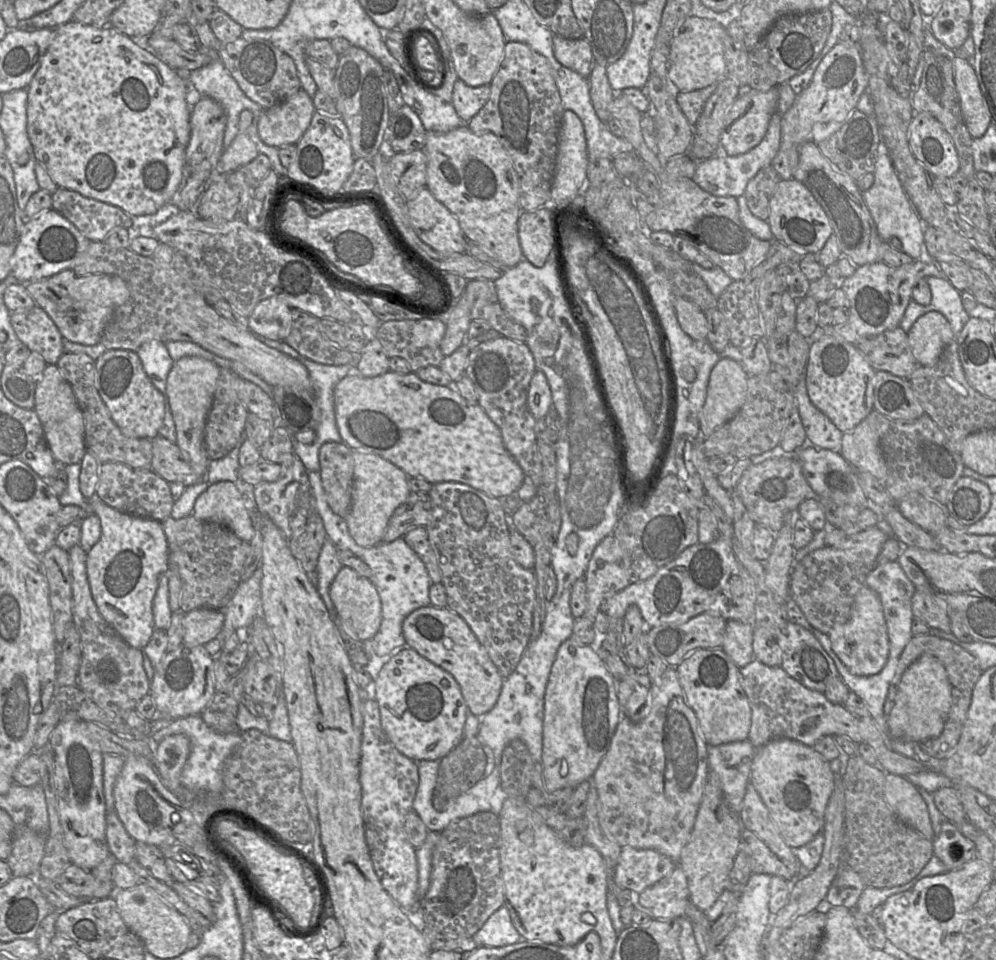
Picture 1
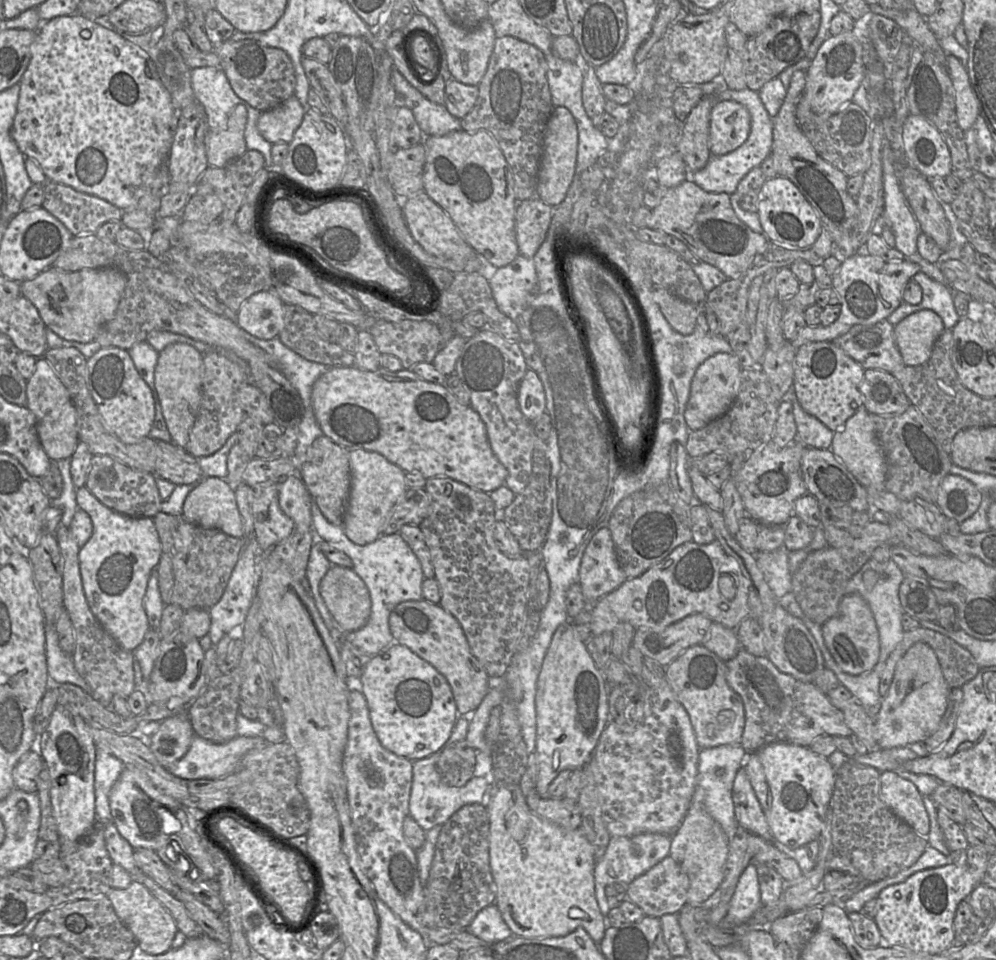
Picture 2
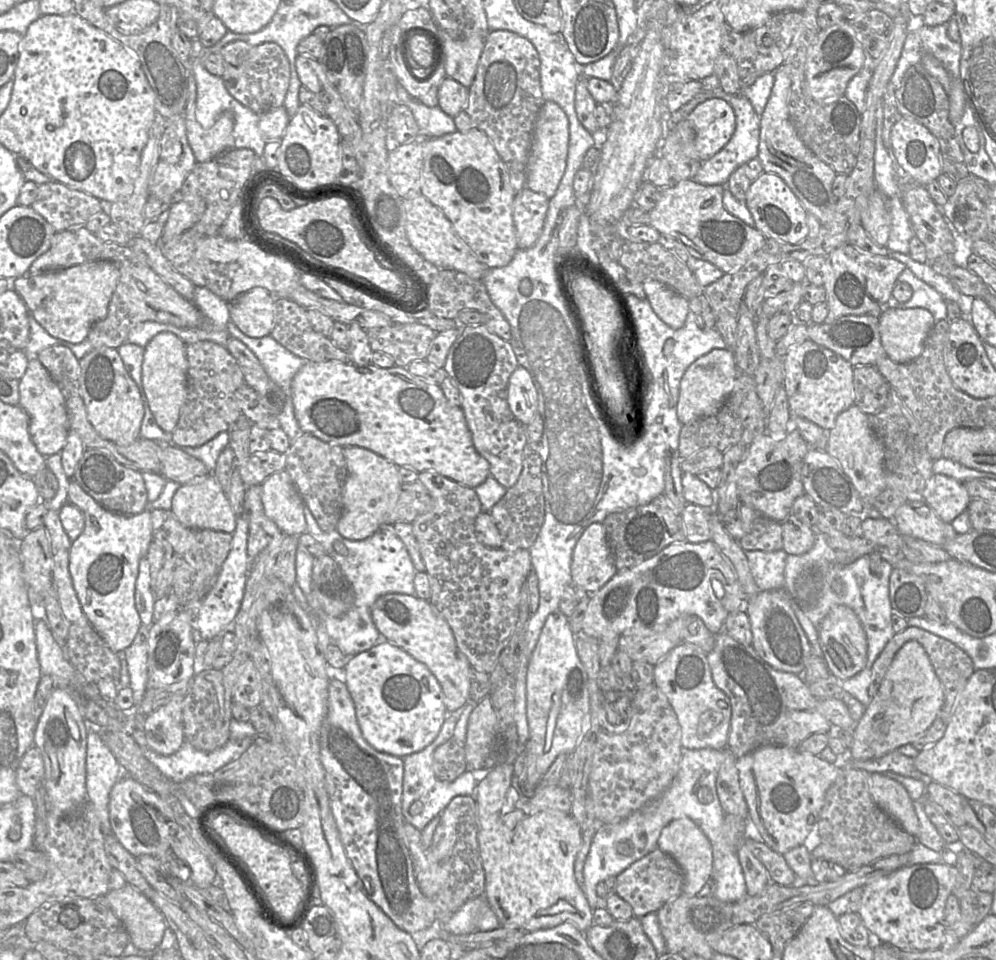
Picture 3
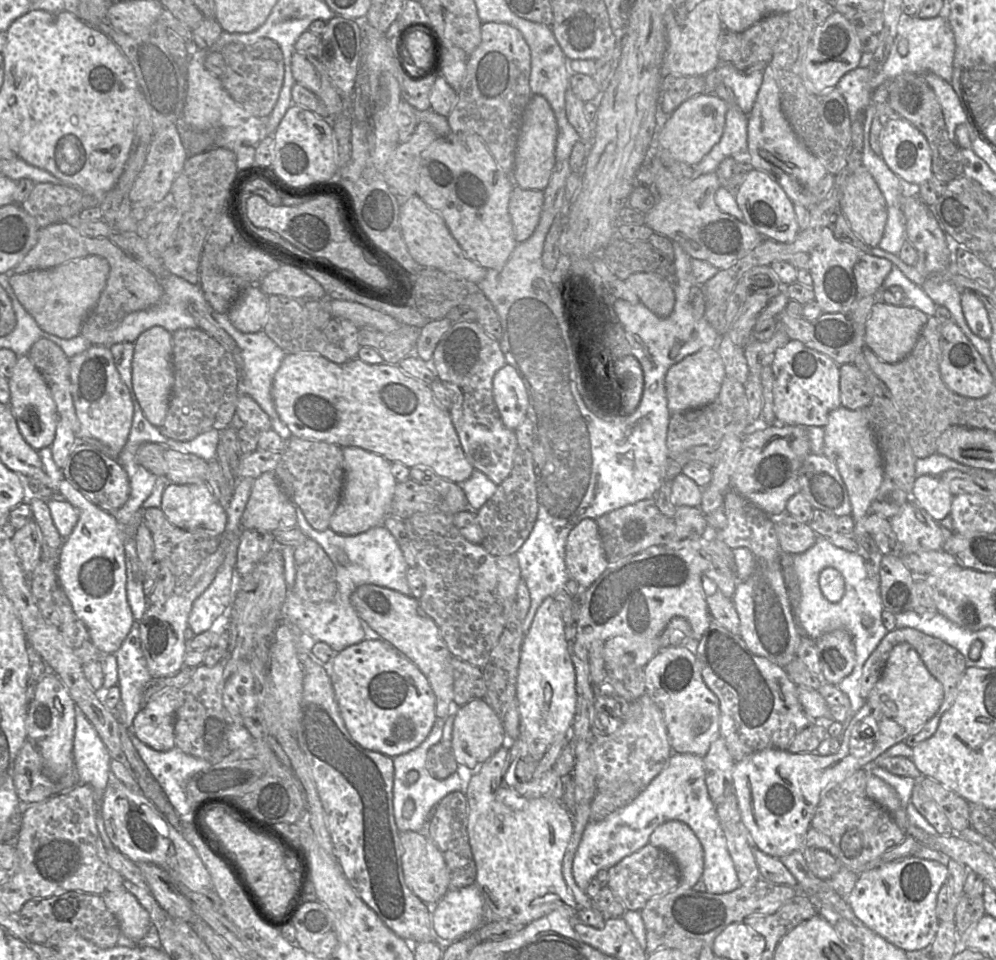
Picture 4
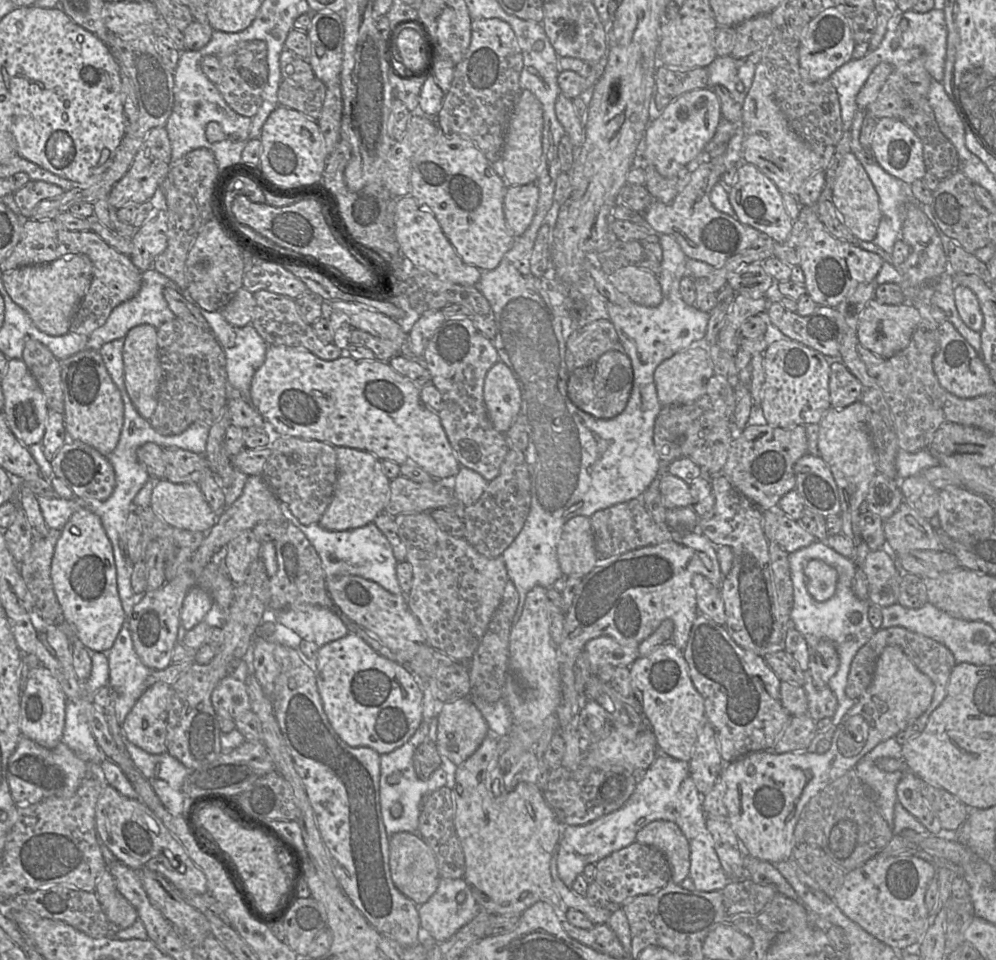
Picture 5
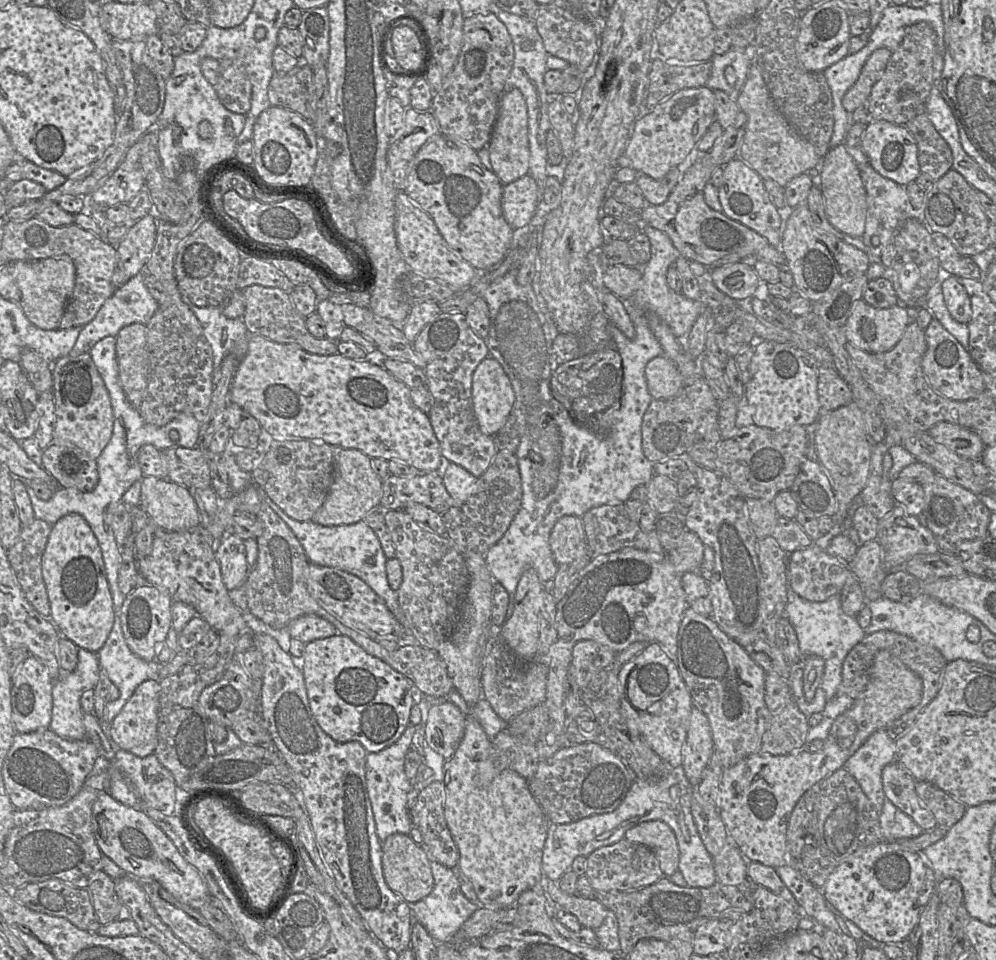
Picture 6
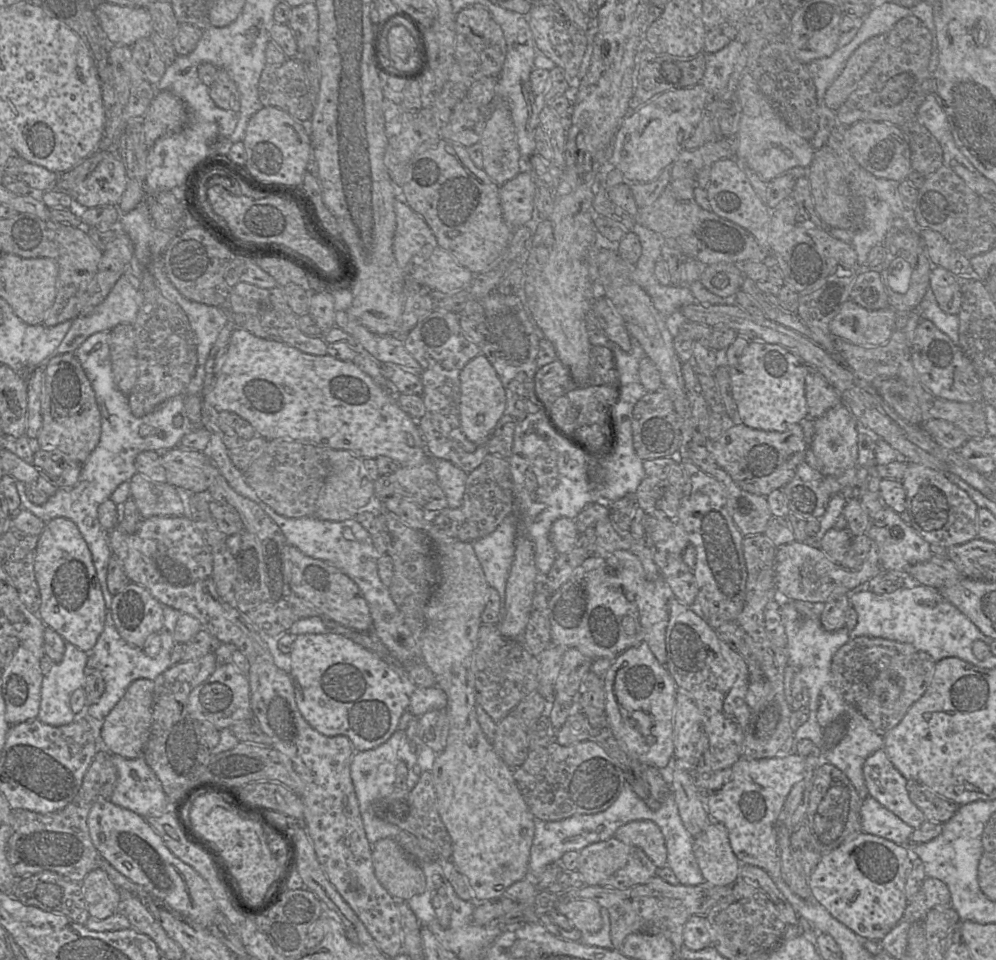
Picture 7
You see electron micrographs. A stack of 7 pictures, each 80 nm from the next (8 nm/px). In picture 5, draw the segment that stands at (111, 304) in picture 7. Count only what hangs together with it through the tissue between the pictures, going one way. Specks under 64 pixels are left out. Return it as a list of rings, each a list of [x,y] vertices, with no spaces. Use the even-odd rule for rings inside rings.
[[[153,268],[142,272],[142,284],[139,292],[130,300],[117,306],[109,315],[104,325],[97,328],[88,336],[85,349],[99,350],[104,344],[123,340],[127,333],[139,325],[151,325],[158,328],[163,323],[176,317],[169,309],[166,300],[163,297],[164,288],[177,288],[176,285],[167,277],[157,272]]]

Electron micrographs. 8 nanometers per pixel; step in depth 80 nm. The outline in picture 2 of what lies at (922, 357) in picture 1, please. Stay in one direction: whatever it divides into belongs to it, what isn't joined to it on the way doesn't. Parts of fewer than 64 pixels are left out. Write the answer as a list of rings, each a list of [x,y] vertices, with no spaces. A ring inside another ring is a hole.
[[[927,309],[914,312],[895,324],[895,342],[904,364],[918,366],[927,362],[945,328],[942,318]]]

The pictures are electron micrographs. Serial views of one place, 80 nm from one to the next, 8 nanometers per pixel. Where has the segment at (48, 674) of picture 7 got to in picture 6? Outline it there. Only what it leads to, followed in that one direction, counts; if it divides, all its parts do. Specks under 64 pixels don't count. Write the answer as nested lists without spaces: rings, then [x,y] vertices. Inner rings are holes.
[[[79,648],[78,664],[74,671],[63,678],[54,681],[52,688],[52,715],[49,728],[60,737],[70,740],[86,739],[83,723],[83,710],[80,704],[81,695],[87,690],[93,690],[98,682],[100,665],[97,654]]]

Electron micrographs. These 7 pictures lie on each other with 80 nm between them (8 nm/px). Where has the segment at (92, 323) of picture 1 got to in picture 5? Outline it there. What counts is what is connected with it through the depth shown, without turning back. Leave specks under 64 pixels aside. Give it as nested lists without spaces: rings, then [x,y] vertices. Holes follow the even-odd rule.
[[[67,254],[49,263],[5,271],[2,281],[11,299],[27,313],[40,331],[61,336],[70,331],[72,318],[90,285],[92,272],[92,262],[86,255]]]

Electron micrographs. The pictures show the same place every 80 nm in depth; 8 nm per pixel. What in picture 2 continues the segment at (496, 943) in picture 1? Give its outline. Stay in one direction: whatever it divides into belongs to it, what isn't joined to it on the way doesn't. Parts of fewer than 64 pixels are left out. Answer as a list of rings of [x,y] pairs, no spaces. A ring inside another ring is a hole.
[[[495,904],[483,908],[467,931],[488,944],[504,941],[513,935]]]

